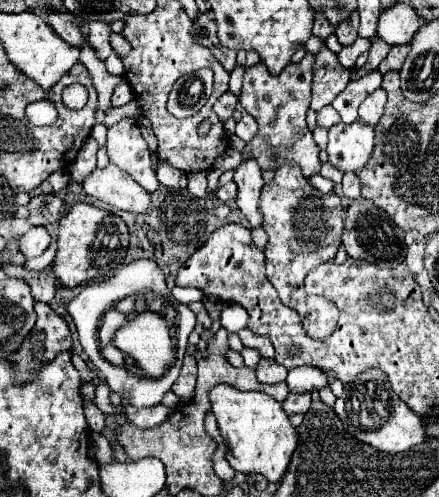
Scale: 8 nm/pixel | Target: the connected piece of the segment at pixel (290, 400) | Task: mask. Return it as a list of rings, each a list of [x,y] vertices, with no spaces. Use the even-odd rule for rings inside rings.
[[[290,392],[288,398],[282,402],[282,408],[284,408],[284,412],[288,412],[288,414],[296,414],[296,412],[302,412],[302,414],[304,414],[304,412],[310,408],[310,402],[312,402],[312,398],[310,398],[308,392],[304,392],[304,394]]]

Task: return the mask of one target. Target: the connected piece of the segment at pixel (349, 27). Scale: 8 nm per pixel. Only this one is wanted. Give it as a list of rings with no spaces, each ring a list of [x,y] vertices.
[[[350,12],[346,20],[342,20],[336,28],[336,36],[340,44],[352,44],[358,38],[358,12]]]

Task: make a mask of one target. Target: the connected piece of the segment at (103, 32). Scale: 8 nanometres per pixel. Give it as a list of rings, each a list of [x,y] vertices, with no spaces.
[[[90,22],[90,32],[88,32],[88,40],[90,44],[98,50],[98,56],[102,60],[108,58],[108,54],[112,52],[112,46],[110,46],[110,24],[108,22]]]

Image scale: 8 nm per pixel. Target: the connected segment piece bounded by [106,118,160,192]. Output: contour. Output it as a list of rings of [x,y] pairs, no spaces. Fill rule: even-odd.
[[[122,118],[108,128],[106,148],[110,162],[134,176],[134,180],[138,180],[144,190],[154,192],[154,188],[160,186],[152,170],[150,148],[142,138],[142,132],[134,118]]]

